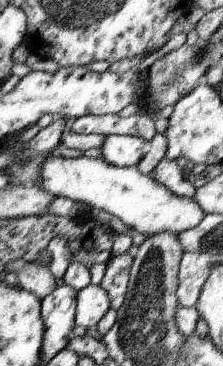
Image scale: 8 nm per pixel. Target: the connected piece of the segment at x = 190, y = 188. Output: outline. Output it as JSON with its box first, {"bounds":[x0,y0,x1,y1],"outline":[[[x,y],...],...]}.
{"bounds":[154,157,197,198],"outline":[[[164,157],[158,165],[156,165],[154,178],[158,183],[164,185],[178,197],[194,198],[197,184],[194,184],[189,175],[191,166],[183,170],[178,167],[175,160]]]}

